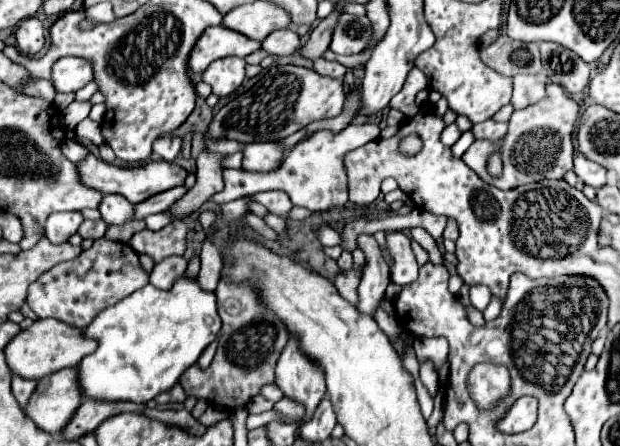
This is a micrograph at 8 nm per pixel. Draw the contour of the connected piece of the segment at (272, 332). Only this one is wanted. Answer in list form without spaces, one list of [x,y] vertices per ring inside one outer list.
[[[224,279],[216,289],[218,313],[222,329],[218,337],[218,349],[208,369],[192,365],[180,377],[180,385],[188,397],[210,401],[226,411],[244,407],[260,389],[274,381],[276,361],[288,343],[288,333],[278,319],[258,303],[256,291],[250,285],[230,285]]]

